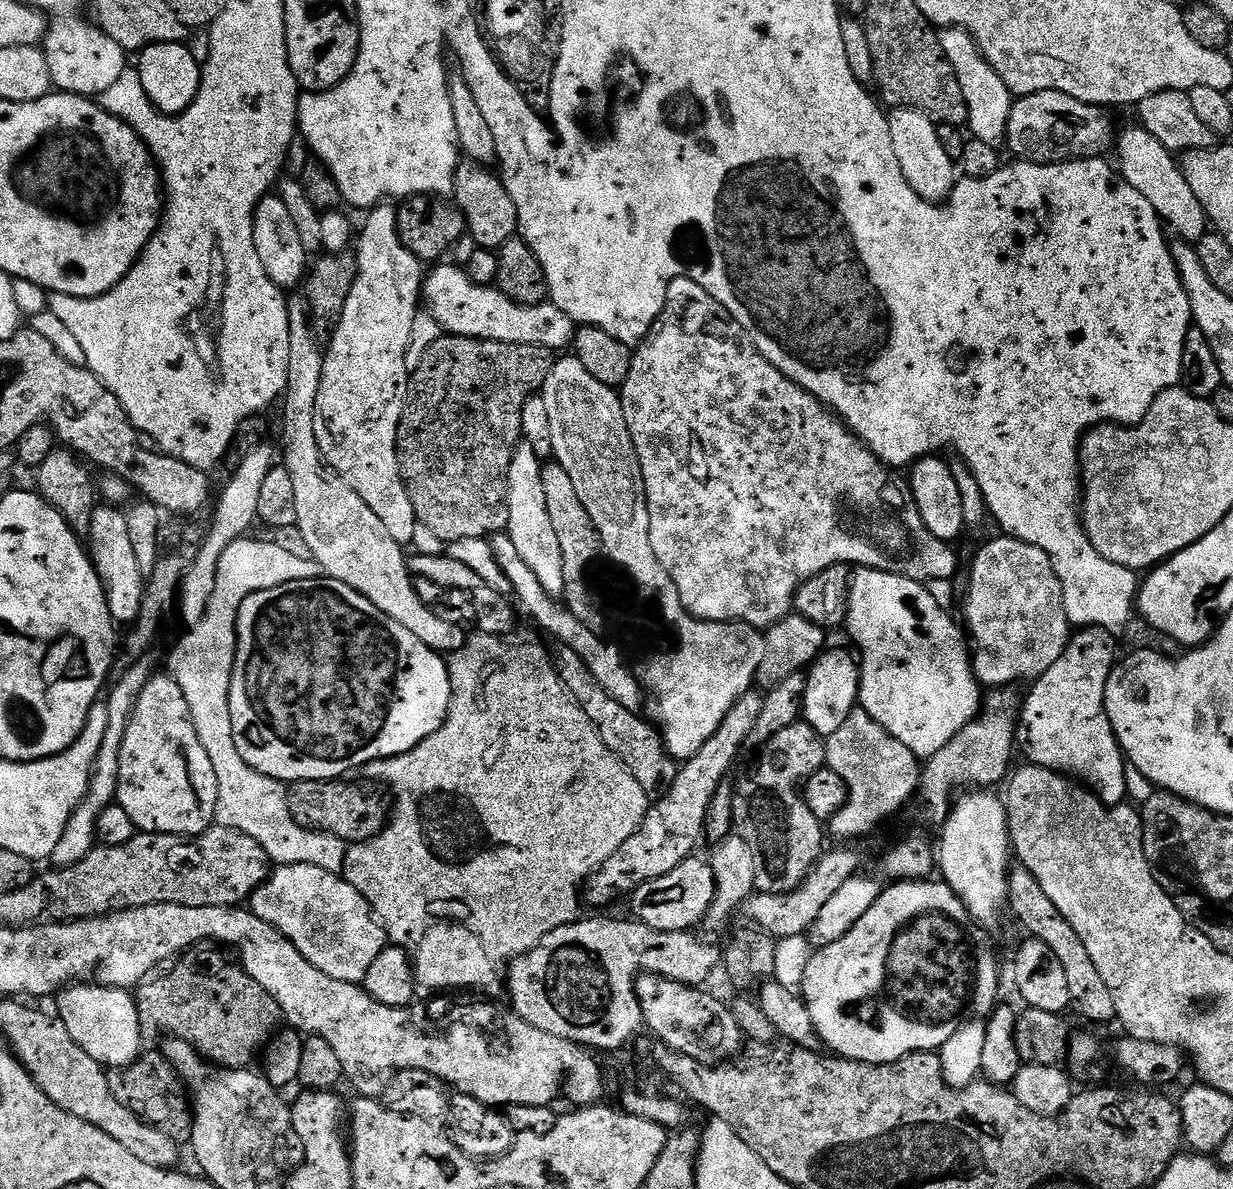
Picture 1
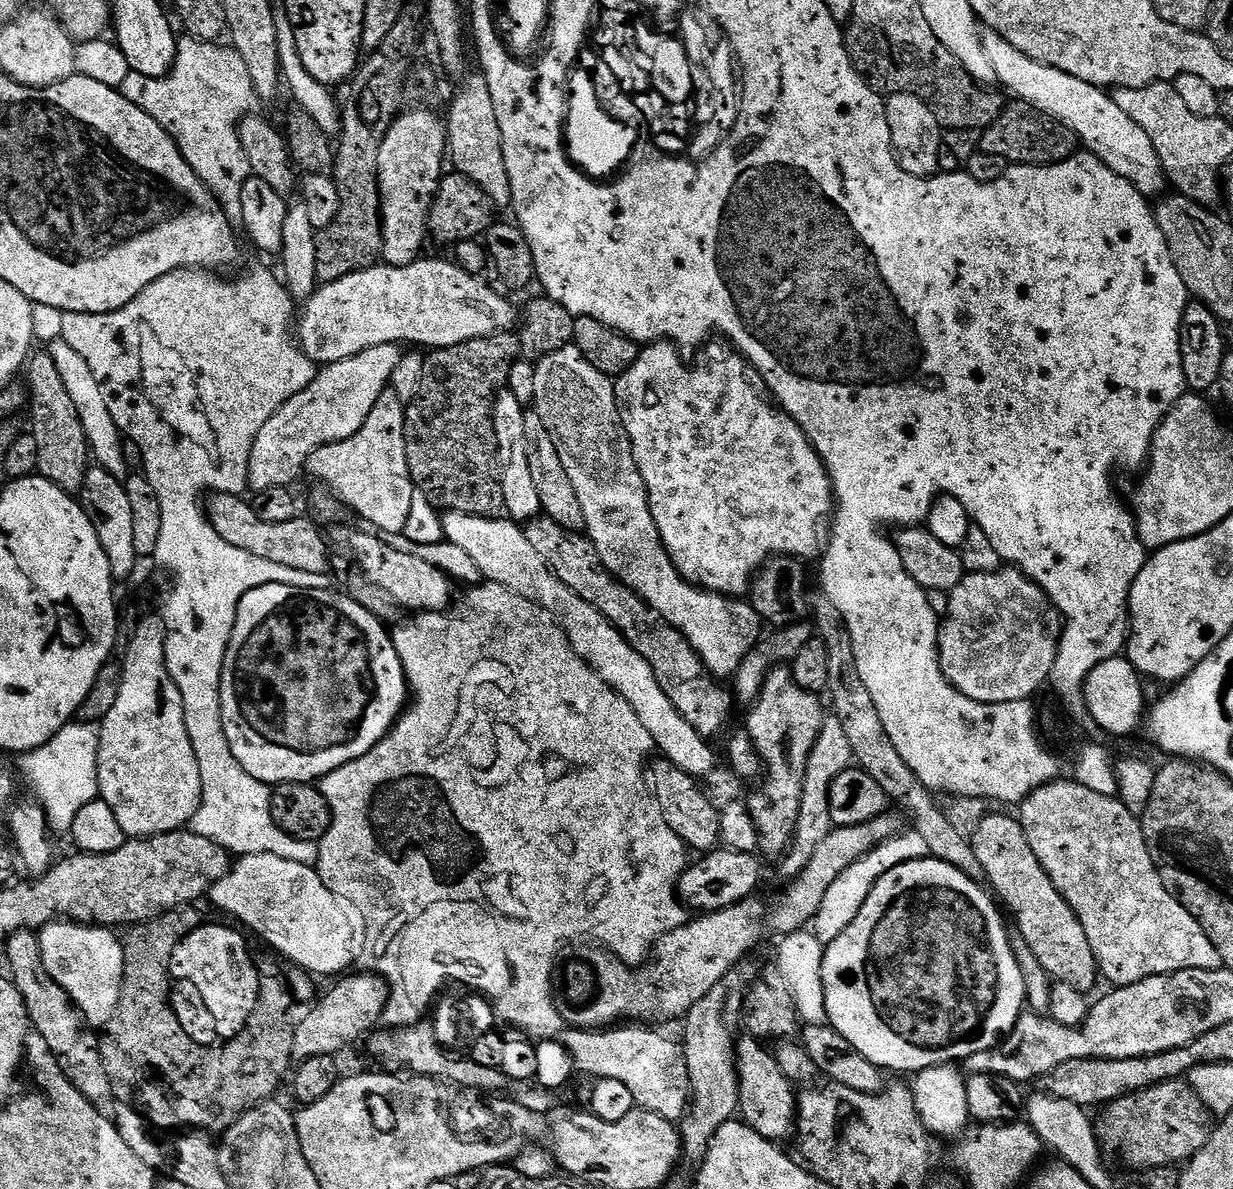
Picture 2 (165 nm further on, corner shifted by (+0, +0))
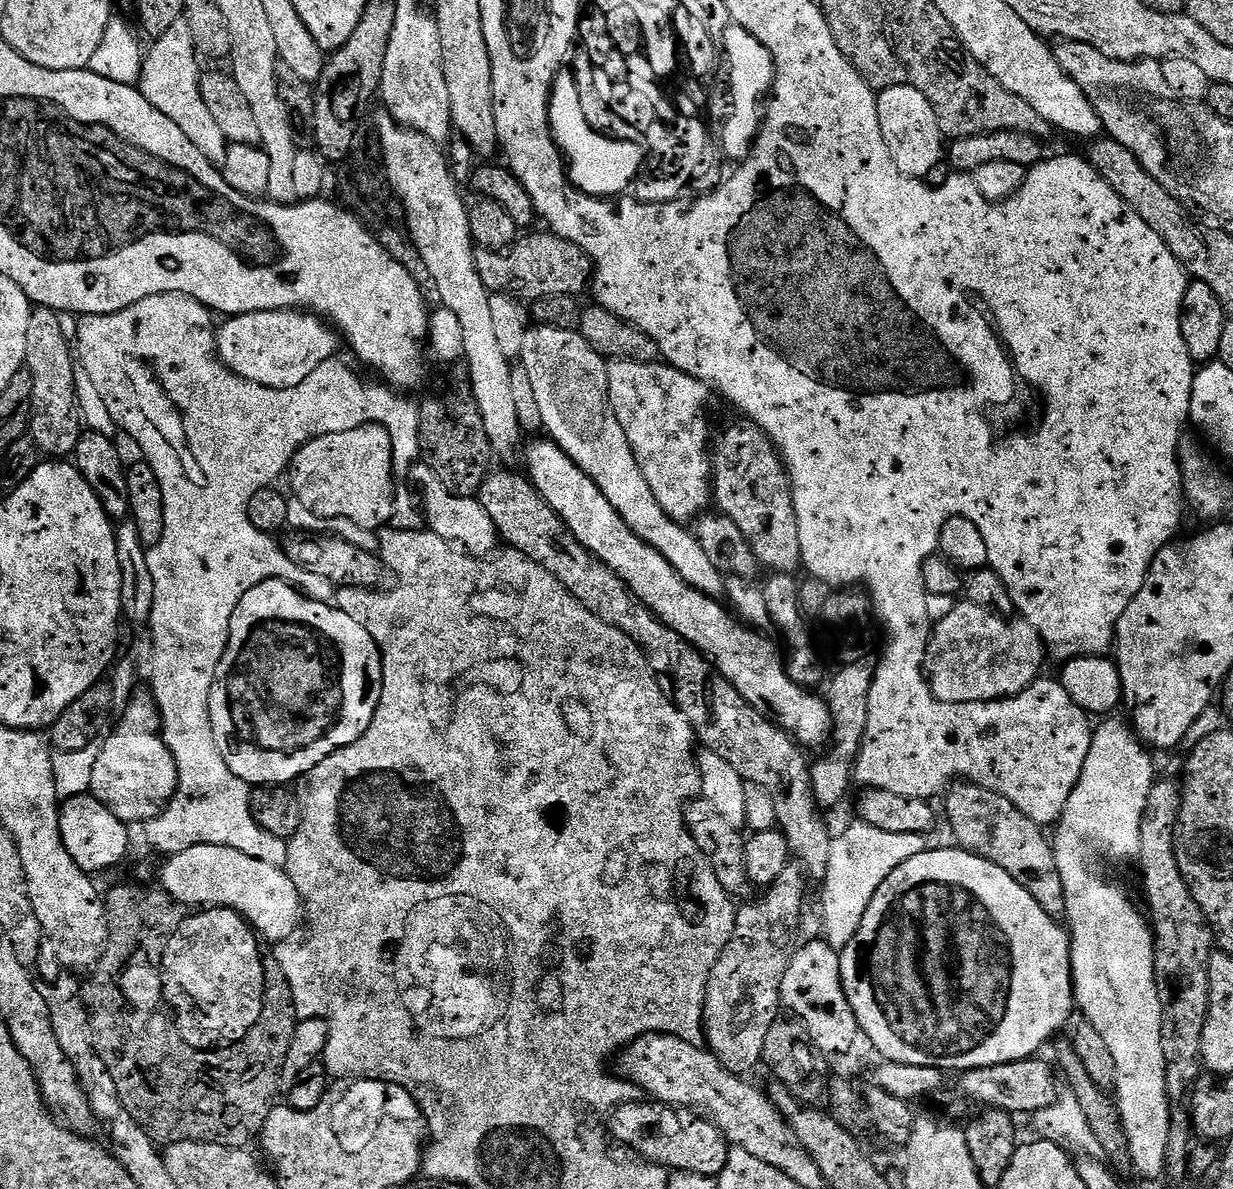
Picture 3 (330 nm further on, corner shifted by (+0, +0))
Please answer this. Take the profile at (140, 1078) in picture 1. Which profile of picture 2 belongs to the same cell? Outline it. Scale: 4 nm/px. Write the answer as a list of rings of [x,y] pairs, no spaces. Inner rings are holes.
[[[189,906],[187,908],[182,908],[174,912],[165,912],[163,916],[156,916],[152,920],[146,920],[144,921],[143,924],[138,924],[138,925],[129,927],[127,929],[128,937],[125,935],[122,940],[122,943],[124,946],[124,985],[122,986],[122,990],[120,991],[120,1005],[116,1007],[116,1017],[112,1019],[112,1021],[110,1021],[108,1025],[106,1025],[106,1031],[103,1033],[103,1035],[100,1036],[100,1053],[102,1054],[102,1062],[106,1066],[106,1074],[108,1075],[108,1077],[110,1078],[110,1082],[112,1083],[113,1093],[115,1093],[117,1097],[120,1095],[119,1099],[123,1101],[123,1103],[132,1105],[132,1107],[135,1108],[136,1111],[139,1112],[140,1115],[143,1116],[144,1119],[147,1120],[149,1124],[155,1126],[157,1129],[172,1128],[168,1130],[195,1130],[197,1133],[200,1133],[200,1134],[209,1134],[208,1132],[217,1132],[217,1134],[223,1134],[228,1131],[229,1126],[233,1124],[233,1122],[235,1122],[235,1120],[237,1120],[239,1116],[242,1115],[243,1112],[248,1111],[249,1108],[257,1104],[262,1104],[262,1103],[271,1101],[273,1097],[275,1097],[272,1095],[274,1095],[276,1090],[279,1088],[280,1082],[284,1074],[287,1072],[290,1062],[293,1063],[294,1057],[292,1055],[292,1050],[294,1046],[294,1034],[296,1033],[296,1029],[294,1027],[293,1021],[291,1019],[288,1021],[288,1015],[290,1015],[292,1012],[292,1004],[294,1005],[294,997],[292,994],[292,989],[287,987],[285,984],[285,981],[282,979],[282,972],[280,976],[279,966],[276,964],[268,964],[265,966],[264,964],[262,968],[262,978],[268,982],[268,992],[260,992],[260,997],[257,1002],[256,1009],[254,1010],[251,1018],[249,1018],[248,1025],[246,1025],[246,1028],[244,1028],[242,1032],[236,1036],[235,1039],[221,1043],[219,1046],[204,1047],[202,1045],[198,1045],[197,1042],[194,1042],[194,1040],[191,1039],[189,1035],[186,1034],[186,1031],[182,1030],[182,1025],[180,1022],[178,1022],[178,1018],[175,1017],[174,1010],[171,1009],[171,1004],[164,1004],[164,988],[172,988],[172,985],[173,985],[173,981],[169,977],[169,959],[164,954],[165,952],[164,948],[168,948],[168,944],[172,944],[172,940],[168,940],[168,936],[176,936],[176,932],[184,932],[184,928],[191,928],[193,931],[195,930],[195,928],[192,927],[192,924],[196,925],[196,914],[200,910],[201,909],[199,907]]]

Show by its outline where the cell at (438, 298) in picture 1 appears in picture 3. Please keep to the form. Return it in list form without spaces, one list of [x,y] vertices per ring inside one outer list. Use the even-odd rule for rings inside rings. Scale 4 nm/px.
[[[283,308],[269,312],[251,312],[233,316],[223,322],[225,324],[219,325],[216,334],[216,351],[221,365],[230,369],[235,376],[267,388],[286,390],[298,386],[298,382],[306,382],[306,378],[310,378],[310,374],[314,374],[322,362],[337,355],[336,347],[341,347],[342,344],[341,337],[321,317],[307,310]]]

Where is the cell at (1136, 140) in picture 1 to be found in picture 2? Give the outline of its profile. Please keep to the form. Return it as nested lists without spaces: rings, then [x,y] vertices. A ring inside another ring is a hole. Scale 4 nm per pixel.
[[[988,30],[984,32],[984,45],[990,62],[994,65],[997,81],[1005,84],[1013,92],[1017,101],[1034,106],[1042,110],[1051,120],[1064,124],[1077,141],[1084,144],[1089,153],[1098,157],[1103,164],[1110,166],[1114,174],[1126,178],[1146,198],[1160,198],[1165,195],[1166,177],[1164,167],[1154,150],[1154,142],[1150,142],[1150,134],[1112,100],[1105,89],[1094,86],[1090,82],[1082,82],[1082,78],[1074,78],[1074,74],[1066,74],[1054,66],[1046,66],[1010,46],[1006,38],[997,32]]]

